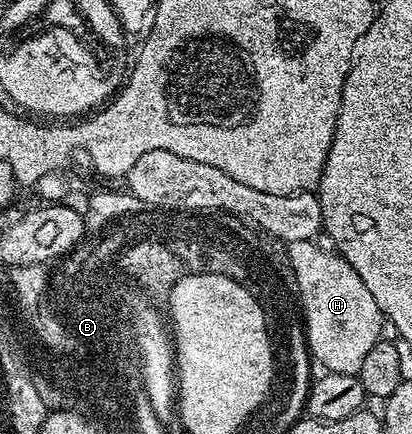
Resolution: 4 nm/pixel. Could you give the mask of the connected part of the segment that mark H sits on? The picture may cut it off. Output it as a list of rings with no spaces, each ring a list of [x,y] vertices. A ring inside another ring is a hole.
[[[304,240],[293,244],[290,260],[292,262],[294,277],[299,291],[299,306],[302,308],[302,320],[304,333],[307,336],[307,350],[310,355],[321,363],[325,372],[346,373],[347,375],[359,375],[362,369],[362,361],[366,353],[374,349],[374,345],[381,342],[380,335],[386,328],[384,314],[378,309],[378,301],[370,294],[370,289],[362,285],[362,277],[354,273],[354,269],[335,250],[327,246],[319,247],[319,242]]]

